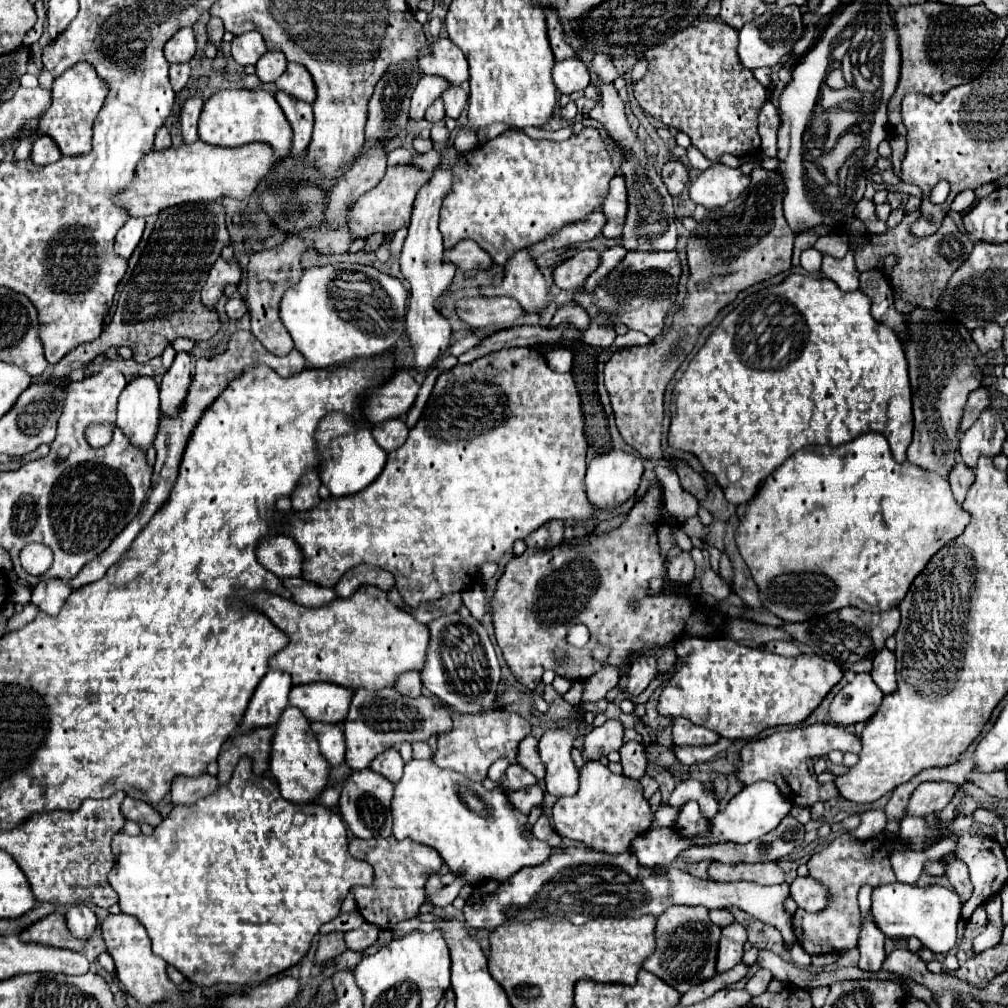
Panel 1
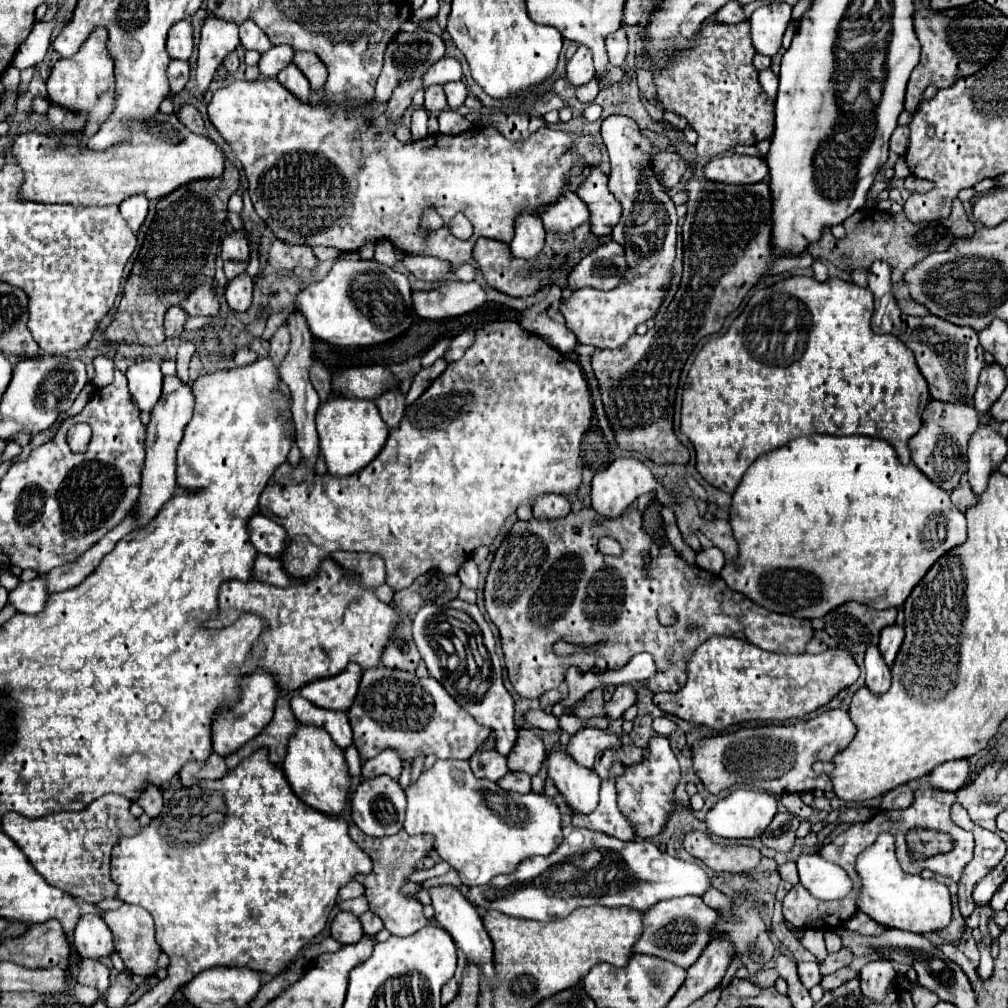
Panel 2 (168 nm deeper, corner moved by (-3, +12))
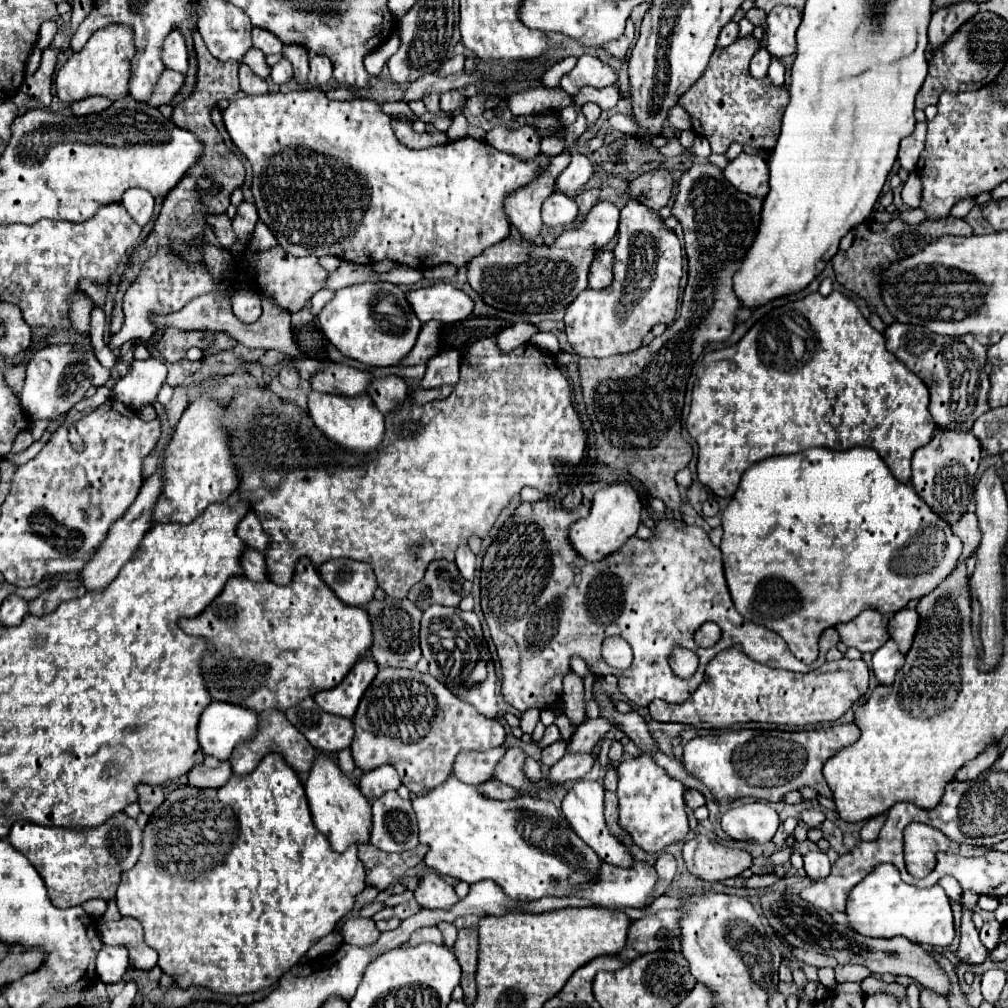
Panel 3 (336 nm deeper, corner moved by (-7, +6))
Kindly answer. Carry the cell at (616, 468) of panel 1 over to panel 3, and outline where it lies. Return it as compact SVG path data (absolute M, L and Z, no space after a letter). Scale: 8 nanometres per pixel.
M616 483L600 489L592 499L590 515L570 525L570 545L574 553L578 553L586 561L602 561L604 557L616 553L636 533L640 525L640 511L642 503L632 485Z

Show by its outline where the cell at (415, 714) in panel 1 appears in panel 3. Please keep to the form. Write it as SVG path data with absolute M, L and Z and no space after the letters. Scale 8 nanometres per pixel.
M386 667L386 669L380 669L378 675L374 677L374 681L370 683L370 687L366 689L366 693L362 695L360 699L360 705L356 709L356 715L352 717L352 723L354 723L354 741L350 745L352 749L352 757L354 757L354 763L356 767L360 767L362 771L372 771L376 767L382 767L382 765L392 765L398 775L402 777L402 783L410 789L410 793L420 793L422 789L434 789L438 787L442 781L446 781L446 777L450 777L452 773L452 765L454 765L454 759L460 751L486 751L486 749L492 749L492 747L500 747L504 743L504 727L496 721L496 719L488 719L488 717L482 717L476 713L474 707L470 707L470 703L466 701L460 701L458 697L454 697L454 693L450 693L450 689L446 689L438 679L434 679L430 673L420 673L416 669L400 669L400 667Z

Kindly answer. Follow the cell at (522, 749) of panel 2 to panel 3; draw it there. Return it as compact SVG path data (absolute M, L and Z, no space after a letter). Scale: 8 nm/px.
M508 749L506 757L502 757L502 761L498 763L498 769L494 771L494 779L502 781L504 785L510 785L514 789L522 789L522 787L530 787L532 783L524 777L522 773L522 765L524 765L524 751L522 749Z

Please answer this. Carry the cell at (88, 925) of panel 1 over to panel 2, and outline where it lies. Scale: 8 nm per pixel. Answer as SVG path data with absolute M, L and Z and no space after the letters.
M80 915L74 929L74 947L78 955L92 959L108 957L114 951L112 933L100 915Z

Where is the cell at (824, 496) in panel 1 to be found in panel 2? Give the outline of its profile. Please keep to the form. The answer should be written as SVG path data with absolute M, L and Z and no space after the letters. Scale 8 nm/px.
M806 435L758 457L742 477L742 483L738 485L732 497L730 525L740 547L740 557L738 561L724 565L720 577L726 581L726 585L734 591L740 591L760 607L766 607L768 611L794 615L802 619L820 619L830 609L846 601L858 601L874 609L900 607L908 599L914 585L934 565L934 561L938 561L946 551L950 551L952 547L960 545L962 539L966 539L966 517L952 505L950 493L942 491L942 487L938 487L936 483L930 483L930 479L926 479L926 475L922 475L922 471L918 471L918 467L914 467L912 463L902 465L890 443L886 443L884 439L870 439L864 435Z

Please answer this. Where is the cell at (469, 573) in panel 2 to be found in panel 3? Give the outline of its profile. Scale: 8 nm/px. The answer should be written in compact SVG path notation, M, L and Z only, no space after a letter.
M464 545L456 551L456 565L458 565L462 577L468 581L472 581L472 577L474 577L474 563L476 563L476 555L470 551L468 545Z

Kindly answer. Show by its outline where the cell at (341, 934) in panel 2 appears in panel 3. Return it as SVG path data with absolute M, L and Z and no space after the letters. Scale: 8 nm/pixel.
M350 919L342 925L342 937L348 945L366 947L378 941L380 931L376 929L376 923L372 919Z

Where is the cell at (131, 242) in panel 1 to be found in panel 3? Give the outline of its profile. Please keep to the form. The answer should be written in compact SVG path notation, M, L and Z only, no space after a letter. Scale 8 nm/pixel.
M128 189L122 197L122 203L126 205L128 213L136 219L140 227L150 221L154 209L154 197L146 193L146 189Z

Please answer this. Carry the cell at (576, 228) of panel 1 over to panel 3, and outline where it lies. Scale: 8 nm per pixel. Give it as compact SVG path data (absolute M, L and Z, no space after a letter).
M552 193L542 205L542 221L548 227L568 225L576 217L578 217L578 207L574 199L566 197L564 193Z

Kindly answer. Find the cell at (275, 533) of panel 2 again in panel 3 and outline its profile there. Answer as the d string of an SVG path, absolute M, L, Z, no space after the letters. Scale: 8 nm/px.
M254 511L246 513L246 517L242 517L242 521L238 523L238 537L242 537L242 541L246 541L246 547L252 547L256 551L264 553L268 547L268 535L264 533Z

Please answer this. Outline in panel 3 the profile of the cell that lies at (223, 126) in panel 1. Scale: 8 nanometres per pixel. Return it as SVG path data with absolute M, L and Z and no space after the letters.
M318 87L312 89L298 89L292 93L266 93L266 95L244 95L242 99L236 99L230 103L230 107L222 113L224 125L234 141L234 145L240 149L240 153L252 163L254 169L254 179L252 179L252 195L254 203L258 207L260 221L268 225L268 229L274 233L278 239L280 247L286 249L294 257L324 257L324 255L334 255L342 261L352 261L360 265L372 265L378 261L394 261L402 265L410 265L414 269L424 271L426 265L436 267L442 263L452 263L456 267L464 267L472 257L480 255L486 247L502 241L510 233L510 223L506 219L506 213L502 209L502 201L506 195L512 191L528 185L532 179L536 179L546 167L548 167L548 157L538 155L534 161L520 161L514 155L496 151L492 145L476 139L456 139L444 145L436 147L426 147L426 149L408 149L402 145L392 127L390 127L390 115L382 113L376 101L370 99L352 99L352 101L330 101L326 93Z

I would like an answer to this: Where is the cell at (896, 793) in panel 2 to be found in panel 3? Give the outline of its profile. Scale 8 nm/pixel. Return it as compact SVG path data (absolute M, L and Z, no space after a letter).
M878 815L878 817L868 819L868 821L864 823L864 827L860 829L860 837L866 839L866 841L872 841L874 837L878 837L878 833L880 833L884 821L886 821L886 815Z

